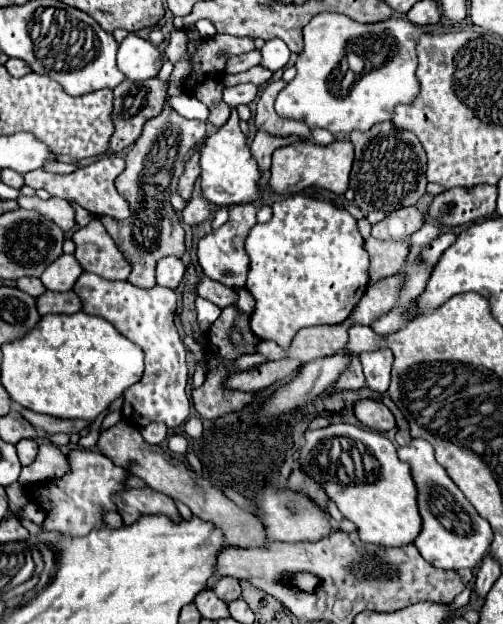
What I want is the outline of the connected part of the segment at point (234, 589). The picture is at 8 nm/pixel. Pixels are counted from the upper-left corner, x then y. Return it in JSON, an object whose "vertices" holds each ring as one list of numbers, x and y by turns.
{"vertices":[[220,578,214,586,214,592,220,600,230,604,232,600,240,598,240,584,236,582,236,578]]}

